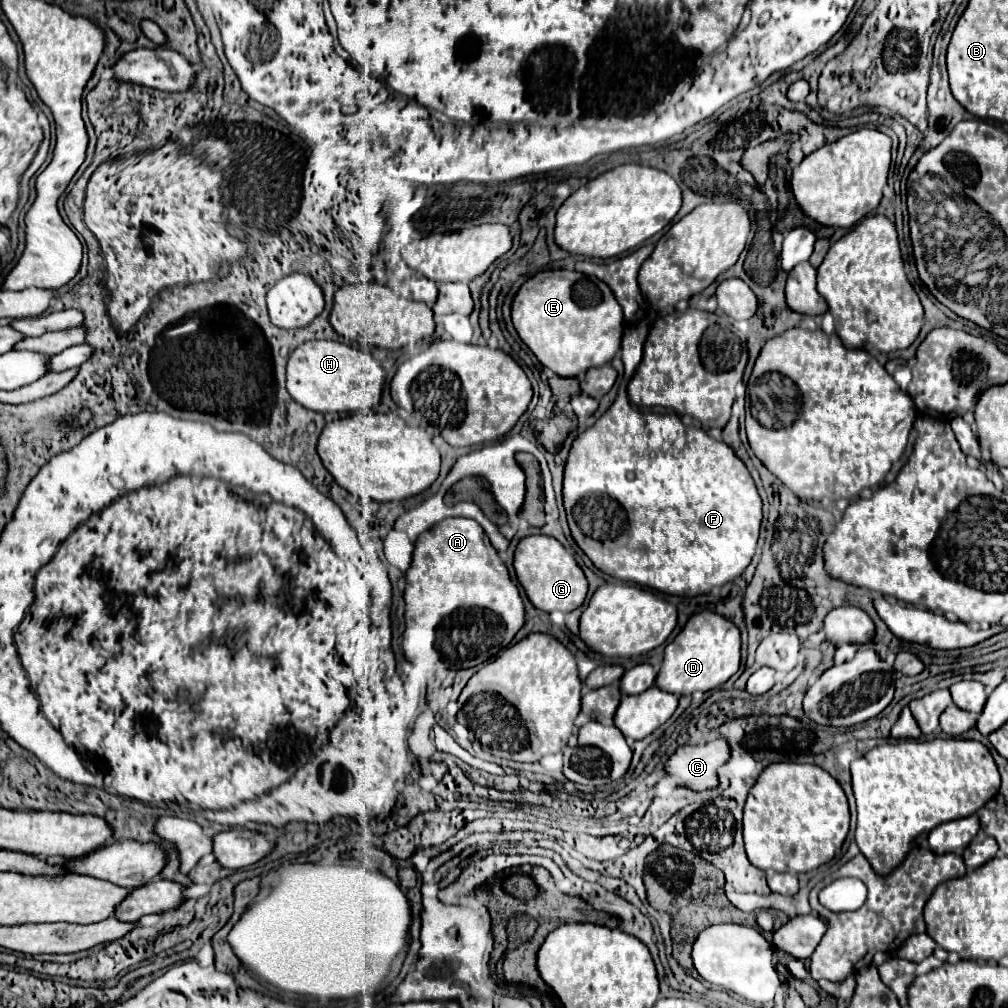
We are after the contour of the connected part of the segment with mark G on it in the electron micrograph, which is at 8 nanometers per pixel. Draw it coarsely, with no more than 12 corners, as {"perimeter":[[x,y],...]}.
{"perimeter":[[553,536],[521,538],[513,566],[543,612],[571,612],[587,578]]}

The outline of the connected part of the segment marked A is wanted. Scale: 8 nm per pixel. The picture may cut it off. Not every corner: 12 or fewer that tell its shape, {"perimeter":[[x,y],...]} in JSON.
{"perimeter":[[445,518],[405,572],[403,652],[461,670],[523,626],[483,528]]}

